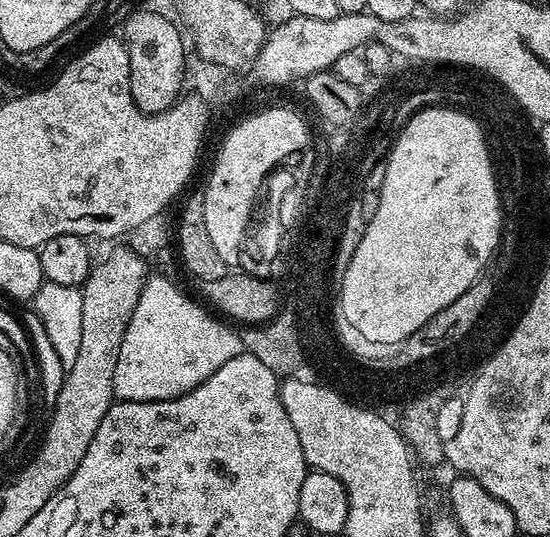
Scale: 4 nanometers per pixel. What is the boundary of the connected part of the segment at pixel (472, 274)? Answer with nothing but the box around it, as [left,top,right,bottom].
[344,104,504,341]

